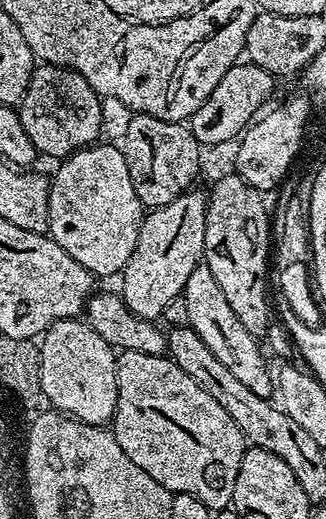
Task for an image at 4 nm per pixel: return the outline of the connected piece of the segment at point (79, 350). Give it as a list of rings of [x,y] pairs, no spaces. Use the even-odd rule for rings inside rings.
[[[78,317],[54,322],[42,335],[39,356],[41,388],[58,413],[90,426],[106,427],[114,419],[119,391],[115,371],[117,354],[92,326]]]

